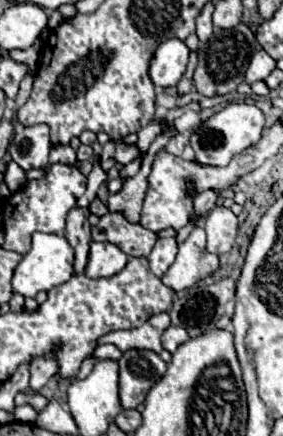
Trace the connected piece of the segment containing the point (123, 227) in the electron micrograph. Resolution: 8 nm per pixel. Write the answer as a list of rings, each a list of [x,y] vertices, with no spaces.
[[[107,212],[101,216],[99,226],[93,228],[93,240],[117,244],[125,254],[141,258],[153,250],[159,236],[139,222],[129,222],[123,212]]]

